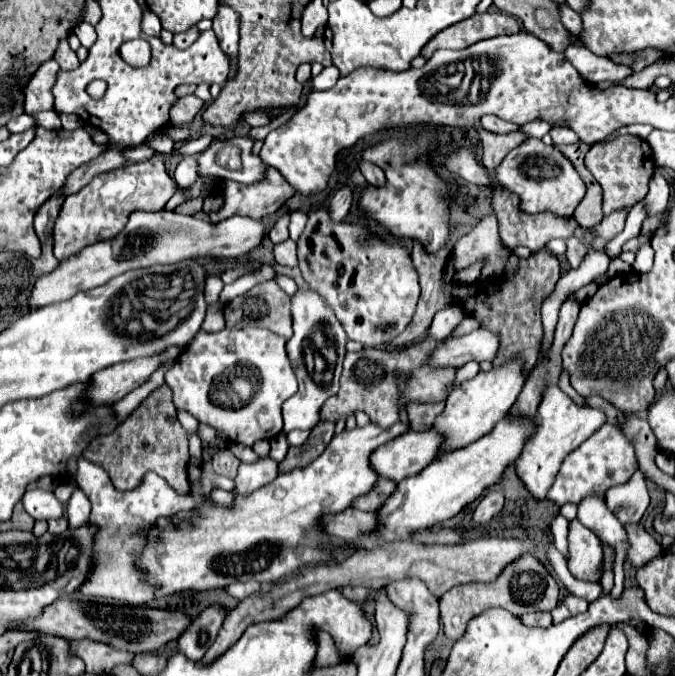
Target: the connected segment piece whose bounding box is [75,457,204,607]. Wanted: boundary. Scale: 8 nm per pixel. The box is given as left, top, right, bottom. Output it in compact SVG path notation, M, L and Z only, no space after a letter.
M80 457L77 462L75 476L78 487L86 494L92 503L92 515L90 521L100 527L100 533L96 537L96 551L98 551L98 563L88 577L88 581L82 587L82 595L92 601L108 601L108 603L128 603L132 607L140 607L154 599L154 589L148 587L148 583L142 579L142 575L136 571L136 555L144 549L144 539L140 539L138 531L150 529L156 525L158 517L168 517L178 511L190 511L198 509L200 503L204 503L202 495L186 495L180 497L162 477L156 473L148 473L142 481L142 485L134 491L118 491L108 473Z

